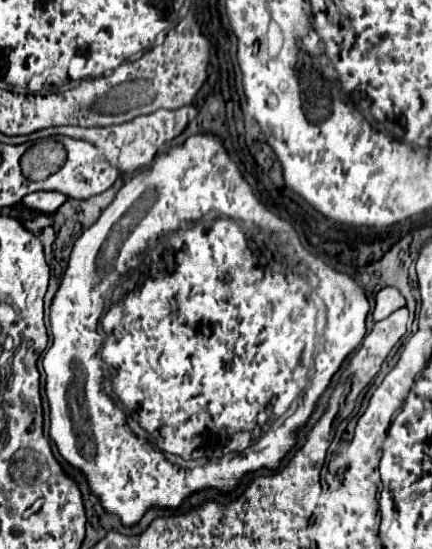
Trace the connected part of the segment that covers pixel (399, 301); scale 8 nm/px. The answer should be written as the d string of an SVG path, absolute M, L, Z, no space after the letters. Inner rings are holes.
M383 288L377 298L375 298L375 310L373 310L373 320L383 320L397 308L405 306L405 298L397 288Z

